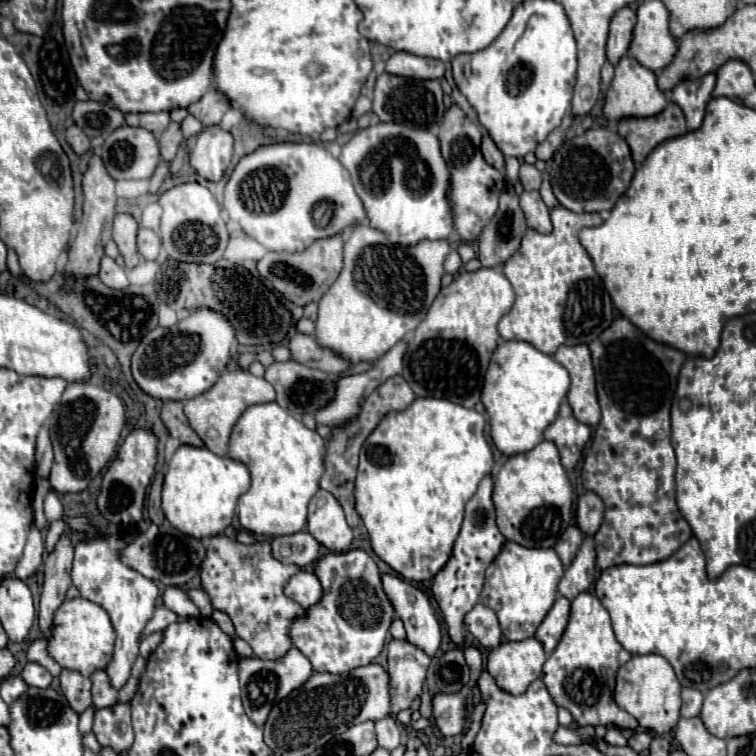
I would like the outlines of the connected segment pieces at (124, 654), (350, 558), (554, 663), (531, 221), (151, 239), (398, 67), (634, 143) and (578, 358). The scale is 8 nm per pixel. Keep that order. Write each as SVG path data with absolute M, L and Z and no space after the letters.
M98 536L92 538L92 542L80 542L76 544L76 554L72 564L72 584L78 588L80 596L100 604L112 620L116 642L110 662L106 666L106 674L116 690L120 690L130 678L130 668L138 656L138 636L144 624L152 618L154 604L160 598L160 590L156 582L144 578L142 574L134 572L132 568L120 562L118 550L126 544L128 540L120 540L118 536Z
M364 550L326 554L316 560L314 574L324 586L324 598L292 622L288 630L292 646L312 662L316 672L346 674L370 664L382 652L394 620L394 606L382 588L382 574L376 562Z
M582 592L576 596L576 600L572 600L568 626L556 650L542 668L542 680L548 686L548 692L552 694L556 706L570 710L580 726L604 724L636 730L638 728L636 718L620 710L612 698L616 670L628 660L630 654L614 638L608 610L594 594Z
M522 192L520 194L520 206L524 210L526 216L526 224L528 228L534 228L542 234L548 234L552 230L552 222L550 222L550 210L546 208L546 204L542 202L540 194L534 192Z
M140 228L138 230L138 252L140 252L140 256L146 260L156 260L160 256L160 250L162 250L162 242L160 242L158 234L154 230Z
M396 52L386 62L386 72L404 76L404 78L418 78L418 80L430 80L430 78L444 78L446 64L434 58L422 58L408 52Z
M668 102L668 106L650 118L626 118L618 122L618 134L628 142L636 168L644 162L648 152L668 138L682 136L686 132L684 114L680 106Z
M578 344L578 346L560 346L554 352L556 362L560 362L568 374L570 374L570 390L568 390L568 402L572 406L572 412L576 414L576 418L588 426L596 426L600 420L600 406L598 406L598 398L596 398L596 380L594 380L594 368L592 368L592 360L590 360L590 350L586 344Z

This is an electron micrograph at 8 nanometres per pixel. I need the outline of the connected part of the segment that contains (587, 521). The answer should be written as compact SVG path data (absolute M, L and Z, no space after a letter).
M584 492L576 504L576 522L580 530L588 536L596 534L596 530L602 524L602 512L604 512L604 502L600 500L600 496L594 492Z

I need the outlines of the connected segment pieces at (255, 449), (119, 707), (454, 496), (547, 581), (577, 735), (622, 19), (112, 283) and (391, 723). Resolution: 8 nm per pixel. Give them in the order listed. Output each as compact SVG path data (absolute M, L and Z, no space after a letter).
M276 402L246 408L234 424L230 438L230 458L244 462L252 478L250 490L238 500L242 528L256 536L286 536L304 530L308 502L316 494L324 470L324 450L324 440Z
M118 702L116 706L110 708L96 708L92 732L96 734L102 746L110 746L118 754L130 748L134 740L130 704Z
M416 398L406 410L402 412L388 412L382 422L376 426L376 430L366 438L364 446L362 446L362 456L360 456L360 464L358 464L358 476L356 476L356 512L362 518L368 536L370 536L370 544L372 550L376 552L376 556L380 560L384 560L396 574L404 576L406 580L414 580L414 582L422 582L422 580L430 580L434 578L450 560L452 556L452 546L460 534L460 526L462 526L462 518L464 518L464 506L466 502L474 496L480 480L484 476L488 476L492 472L494 466L494 456L492 450L484 438L484 426L486 426L486 416L476 412L476 410L468 410L460 404L448 402L448 400L438 400L438 398Z
M504 542L500 554L486 570L480 602L496 612L506 640L518 642L532 638L556 600L556 586L562 574L562 562L552 548L524 548L516 542Z
M560 726L554 734L554 740L558 744L580 744L580 742L584 742L584 738L588 738L592 734L594 734L594 728L590 728L590 726L578 728L578 730L568 730L568 728Z
M630 6L620 8L610 20L610 34L606 42L606 56L610 64L616 66L620 58L628 52L634 24L636 24L636 12Z
M102 258L100 264L100 280L114 290L122 290L128 286L128 278L126 278L126 270L122 266L118 266L112 258Z
M392 716L376 722L376 736L378 736L378 744L382 748L386 748L388 752L392 752L394 748L398 748L402 744L402 734L398 730L398 722Z

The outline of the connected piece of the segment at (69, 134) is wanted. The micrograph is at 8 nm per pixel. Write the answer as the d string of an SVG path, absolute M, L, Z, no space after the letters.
M70 126L70 128L66 130L66 142L70 144L70 148L72 148L78 156L82 156L82 154L90 148L90 140L86 138L86 134L84 134L78 126Z

